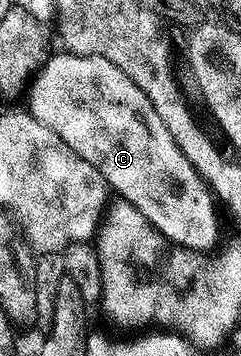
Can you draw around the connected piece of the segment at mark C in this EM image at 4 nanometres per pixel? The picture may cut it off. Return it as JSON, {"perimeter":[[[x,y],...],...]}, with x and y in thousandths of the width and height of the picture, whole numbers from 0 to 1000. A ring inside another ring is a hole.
{"perimeter":[[[241,143],[158,197],[116,250],[124,295],[116,315],[183,357],[232,368],[332,447],[382,458],[398,480],[436,503],[444,522],[473,531],[502,562],[523,565],[647,649],[664,649],[718,688],[759,688],[772,699],[871,705],[892,697],[905,666],[905,621],[888,604],[880,548],[855,514],[763,447],[747,413],[697,379],[697,357],[680,357],[680,334],[647,323],[647,301],[622,295],[622,281],[506,199],[427,160],[320,160],[286,143]],[[788,581],[826,581],[822,604],[788,604]]]}

